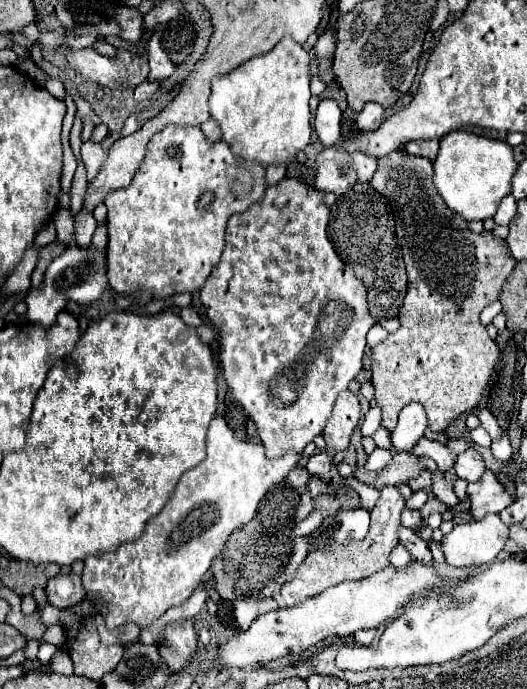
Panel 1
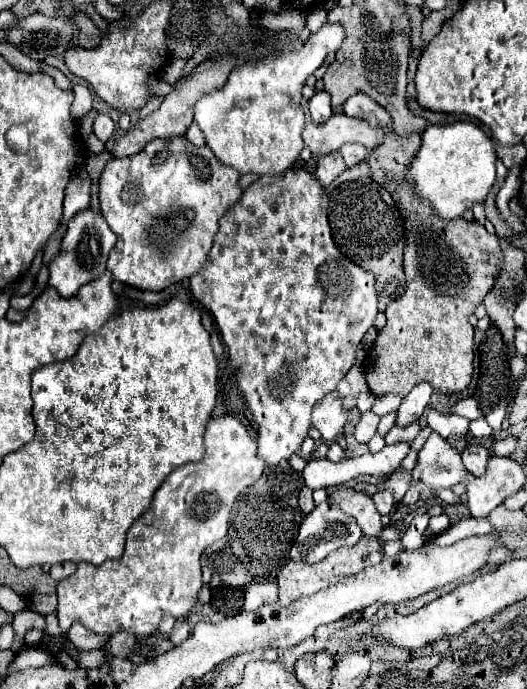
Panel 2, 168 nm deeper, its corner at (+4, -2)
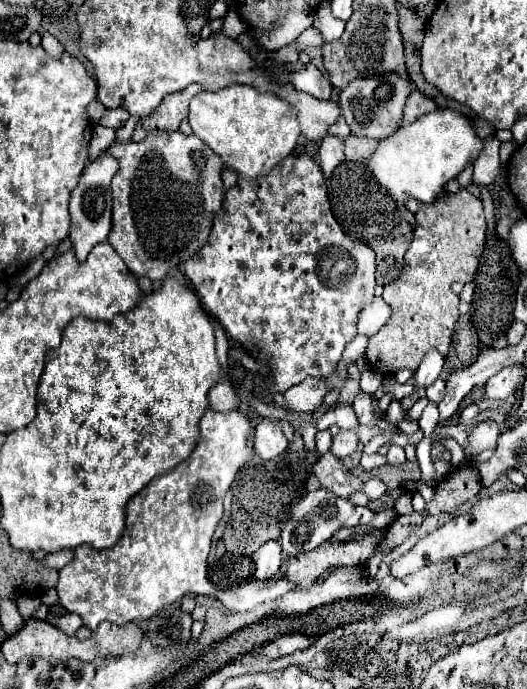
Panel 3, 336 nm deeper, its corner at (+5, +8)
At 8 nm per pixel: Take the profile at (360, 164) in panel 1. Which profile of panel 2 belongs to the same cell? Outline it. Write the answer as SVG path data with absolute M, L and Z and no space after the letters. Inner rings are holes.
M343 144L339 152L347 166L355 166L357 162L365 160L365 156L367 156L367 148L363 148L361 144Z

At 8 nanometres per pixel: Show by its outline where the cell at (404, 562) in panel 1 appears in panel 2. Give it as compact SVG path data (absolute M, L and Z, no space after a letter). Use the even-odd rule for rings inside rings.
M337 486L331 492L329 500L337 504L343 512L351 514L361 526L365 536L379 536L383 524L381 524L381 516L369 494L355 492L351 486Z

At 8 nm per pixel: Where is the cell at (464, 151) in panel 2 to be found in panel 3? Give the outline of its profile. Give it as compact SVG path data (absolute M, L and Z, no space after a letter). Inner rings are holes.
M436 110L420 116L416 122L398 128L390 138L380 140L378 150L370 156L368 168L374 182L384 186L398 204L406 204L408 198L432 204L442 194L450 180L456 180L466 166L474 164L484 150L484 142L478 138L472 122L456 110Z

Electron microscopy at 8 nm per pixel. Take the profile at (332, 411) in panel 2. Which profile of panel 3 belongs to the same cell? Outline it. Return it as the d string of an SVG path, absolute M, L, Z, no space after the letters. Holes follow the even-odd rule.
M306 378L304 382L292 386L286 394L284 394L284 402L290 404L294 410L298 412L316 412L322 402L324 396L328 394L328 384L326 380L318 380L318 378Z

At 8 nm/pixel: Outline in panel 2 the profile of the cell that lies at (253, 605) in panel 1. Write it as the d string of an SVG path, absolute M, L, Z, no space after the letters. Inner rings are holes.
M251 582L245 586L245 610L257 610L261 604L277 602L277 582Z

